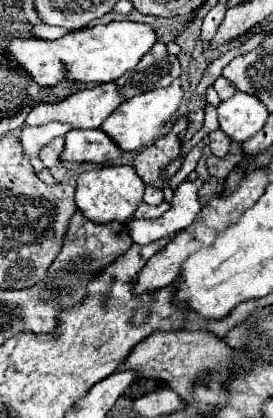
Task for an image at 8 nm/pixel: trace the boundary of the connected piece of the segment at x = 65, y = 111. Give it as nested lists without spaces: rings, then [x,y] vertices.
[[[104,83],[104,85],[98,85],[98,87],[92,87],[92,89],[80,89],[72,95],[68,95],[64,101],[60,103],[38,103],[28,119],[24,121],[26,125],[44,125],[44,123],[50,123],[50,121],[60,121],[60,123],[66,123],[70,125],[72,129],[98,129],[102,125],[102,121],[122,103],[124,99],[118,95],[118,89],[114,83]]]

